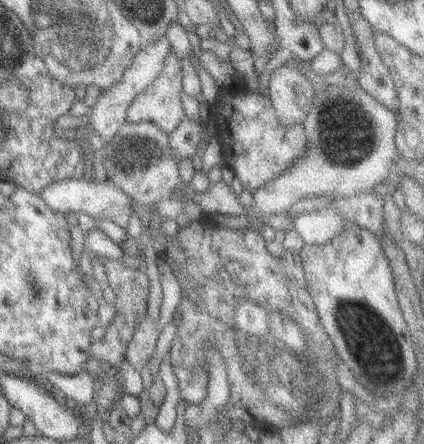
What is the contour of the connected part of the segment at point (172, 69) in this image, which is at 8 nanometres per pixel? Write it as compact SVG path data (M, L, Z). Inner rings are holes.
M170 52L165 55L161 71L129 104L125 112L126 123L139 123L140 121L151 122L157 129L160 129L163 134L167 135L167 137L176 129L184 116L181 100L179 98L179 94L182 91L181 67L183 67L183 60L179 59L177 54Z

